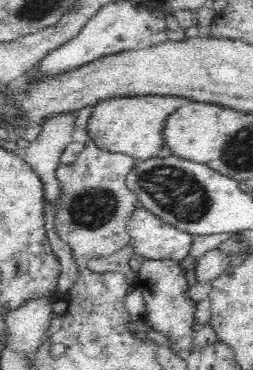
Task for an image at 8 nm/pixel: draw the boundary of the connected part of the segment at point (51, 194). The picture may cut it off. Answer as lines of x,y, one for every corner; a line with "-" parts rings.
61,113
44,120
39,136
22,152
27,164
33,167
43,181
46,202
54,205
61,194
55,170
60,165
59,158
63,149
72,140
77,115
78,113

